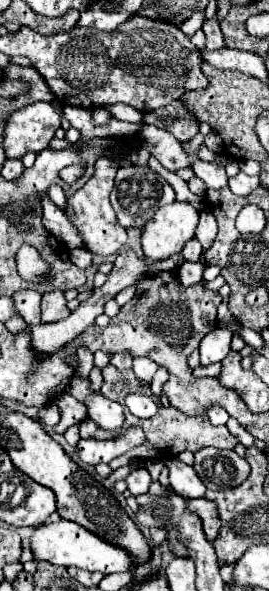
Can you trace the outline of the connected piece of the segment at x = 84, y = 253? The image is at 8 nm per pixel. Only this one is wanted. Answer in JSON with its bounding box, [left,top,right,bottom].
[70,248,92,269]

